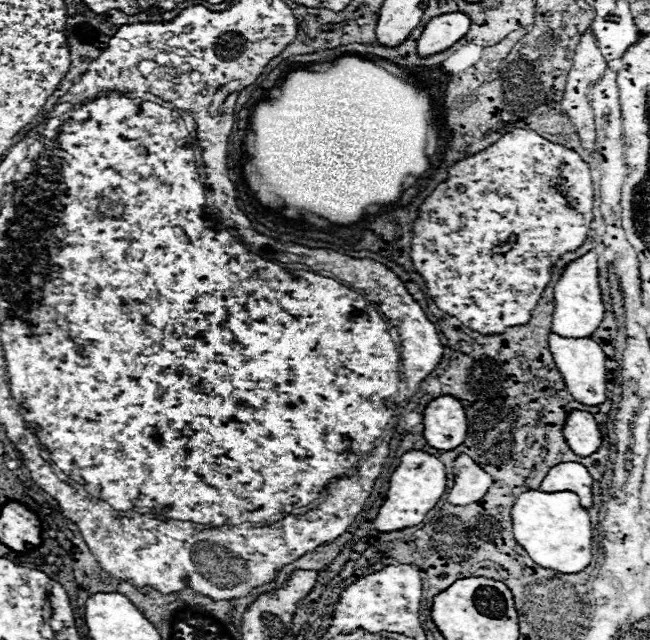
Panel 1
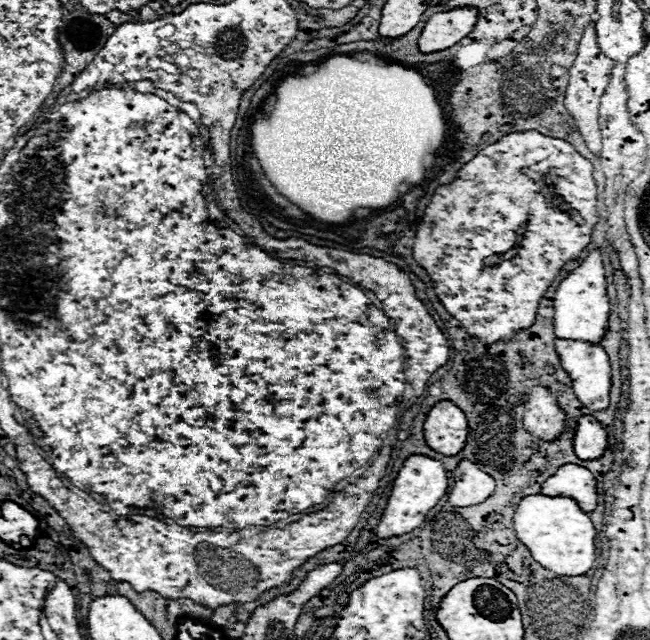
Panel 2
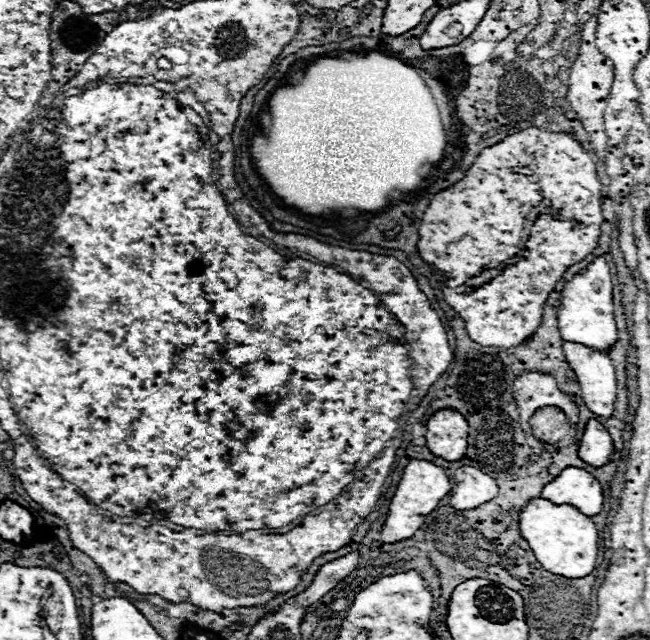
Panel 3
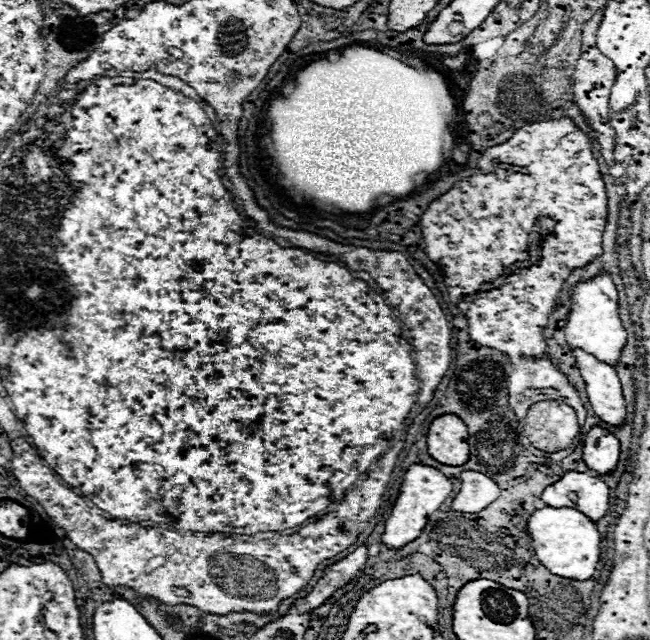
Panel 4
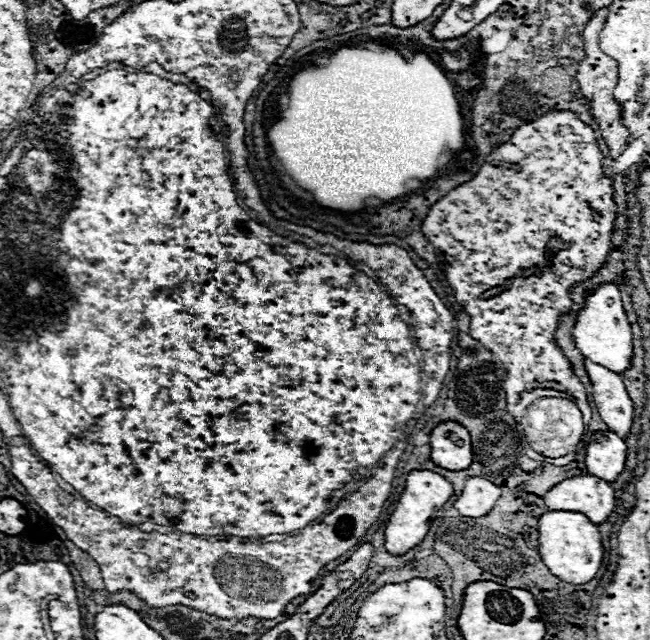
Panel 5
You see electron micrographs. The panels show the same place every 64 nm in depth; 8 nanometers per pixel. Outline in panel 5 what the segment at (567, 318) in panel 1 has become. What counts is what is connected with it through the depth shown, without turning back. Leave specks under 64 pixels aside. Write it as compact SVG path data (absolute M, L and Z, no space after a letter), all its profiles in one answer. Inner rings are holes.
M606 282L598 288L590 290L584 298L584 306L576 316L576 324L572 328L572 342L578 350L588 356L592 362L606 366L614 372L624 372L630 368L632 358L632 328L626 320L626 312L622 308L620 290L616 284Z

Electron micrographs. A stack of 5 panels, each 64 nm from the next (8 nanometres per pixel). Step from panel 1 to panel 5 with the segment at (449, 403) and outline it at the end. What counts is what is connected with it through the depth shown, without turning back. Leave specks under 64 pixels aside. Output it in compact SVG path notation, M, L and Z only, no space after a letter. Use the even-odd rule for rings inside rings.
M440 422L430 432L430 458L448 470L464 470L472 462L470 434L460 422Z

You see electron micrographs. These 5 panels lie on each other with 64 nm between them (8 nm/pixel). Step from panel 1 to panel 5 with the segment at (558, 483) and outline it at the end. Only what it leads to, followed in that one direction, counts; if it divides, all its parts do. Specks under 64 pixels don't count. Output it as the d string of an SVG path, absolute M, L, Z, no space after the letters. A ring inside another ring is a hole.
M590 474L570 476L544 494L544 504L550 510L582 512L590 522L600 524L614 510L614 490L606 480Z

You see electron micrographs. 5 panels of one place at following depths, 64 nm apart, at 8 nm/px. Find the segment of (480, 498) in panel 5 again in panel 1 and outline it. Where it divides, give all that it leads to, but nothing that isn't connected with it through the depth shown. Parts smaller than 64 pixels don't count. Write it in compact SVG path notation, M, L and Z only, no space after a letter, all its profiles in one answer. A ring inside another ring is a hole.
M460 454L454 464L454 484L448 490L448 502L456 506L464 506L480 500L488 488L492 486L492 478L484 472L468 454Z

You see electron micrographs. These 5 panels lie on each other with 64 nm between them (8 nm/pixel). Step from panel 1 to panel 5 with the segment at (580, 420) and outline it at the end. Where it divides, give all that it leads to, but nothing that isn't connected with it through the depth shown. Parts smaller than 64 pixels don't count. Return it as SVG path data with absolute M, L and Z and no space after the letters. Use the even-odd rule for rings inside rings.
M610 430L592 432L584 460L590 474L606 482L614 482L618 474L624 470L624 460L626 460L626 444L618 434Z

